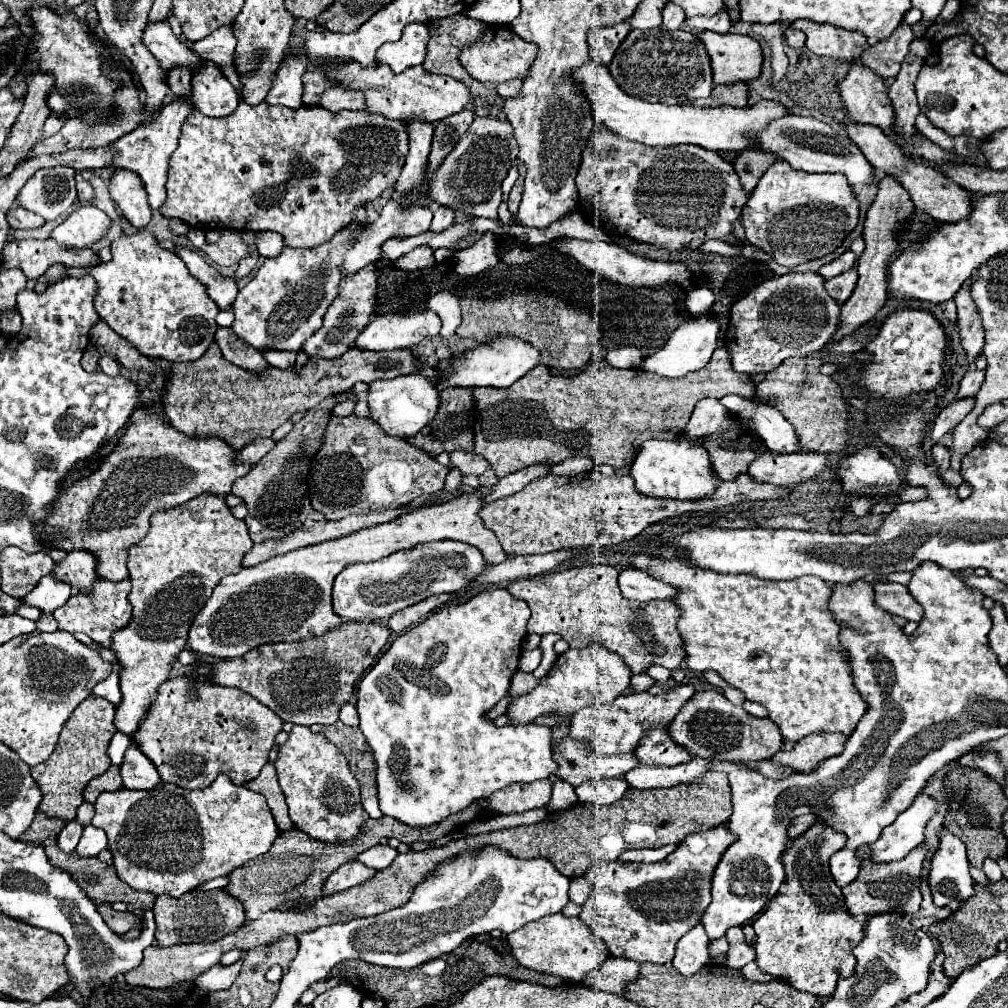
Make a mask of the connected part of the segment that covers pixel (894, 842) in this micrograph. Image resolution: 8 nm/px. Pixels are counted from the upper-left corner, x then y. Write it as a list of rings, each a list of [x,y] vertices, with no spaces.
[[[917,795],[913,805],[905,809],[889,827],[883,829],[881,839],[869,845],[869,859],[875,863],[889,863],[907,857],[923,841],[927,821],[935,815],[937,801],[929,795]]]

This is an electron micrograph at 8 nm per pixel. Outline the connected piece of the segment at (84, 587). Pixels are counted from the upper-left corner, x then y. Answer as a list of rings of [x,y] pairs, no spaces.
[[[71,551],[67,557],[55,565],[53,575],[73,587],[79,587],[81,591],[91,591],[91,585],[97,579],[95,573],[97,561],[87,551]]]

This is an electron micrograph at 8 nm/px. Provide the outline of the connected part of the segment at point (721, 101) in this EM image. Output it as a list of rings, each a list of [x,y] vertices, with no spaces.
[[[747,83],[741,85],[715,85],[713,93],[707,99],[695,101],[701,103],[701,107],[719,107],[719,105],[731,105],[731,107],[747,107]]]

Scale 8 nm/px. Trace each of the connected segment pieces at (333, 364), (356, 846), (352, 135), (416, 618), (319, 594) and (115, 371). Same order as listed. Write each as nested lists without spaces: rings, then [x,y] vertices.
[[[211,343],[201,359],[173,363],[173,373],[163,387],[163,409],[175,429],[193,437],[217,435],[231,447],[243,449],[257,437],[271,437],[271,433],[295,413],[313,409],[325,397],[349,391],[357,381],[373,383],[377,379],[393,379],[399,375],[409,375],[415,369],[417,359],[409,349],[385,353],[349,349],[335,359],[309,357],[299,371],[293,367],[267,367],[263,373],[253,373],[225,361],[217,343]]]
[[[473,803],[469,809],[453,815],[453,817],[447,817],[445,821],[441,821],[441,825],[435,825],[433,829],[409,829],[407,825],[393,821],[393,817],[369,819],[361,829],[361,837],[357,837],[357,841],[351,841],[351,845],[321,845],[321,841],[313,841],[311,837],[307,837],[299,829],[293,829],[285,835],[279,835],[267,853],[247,861],[245,865],[241,865],[233,873],[229,873],[229,883],[223,891],[229,893],[231,897],[239,899],[245,907],[247,921],[253,921],[261,913],[273,911],[287,901],[297,901],[301,897],[311,899],[311,901],[319,899],[321,897],[321,885],[327,881],[327,877],[339,865],[347,863],[347,861],[355,861],[361,851],[377,845],[381,839],[395,837],[405,845],[411,845],[415,841],[435,841],[437,837],[443,837],[443,835],[455,831],[463,823],[473,821],[477,815],[479,815],[479,809],[477,809],[477,803]]]
[[[245,101],[239,103],[239,107],[235,109],[235,113],[231,113],[229,117],[223,119],[215,119],[215,117],[207,117],[201,111],[193,109],[193,113],[187,117],[187,121],[181,127],[181,137],[179,137],[179,147],[173,151],[173,155],[169,157],[169,179],[167,179],[167,197],[165,203],[161,205],[161,215],[167,219],[181,219],[183,223],[187,223],[193,229],[217,229],[217,231],[275,231],[283,237],[283,243],[287,247],[315,247],[321,245],[325,241],[329,241],[329,237],[333,237],[333,233],[337,233],[339,229],[347,227],[353,221],[353,211],[357,207],[361,207],[367,201],[377,199],[385,189],[393,187],[401,175],[401,169],[405,165],[405,157],[407,157],[407,129],[403,121],[393,121],[387,119],[379,113],[365,113],[365,111],[339,111],[339,113],[331,113],[319,105],[303,105],[301,109],[289,109],[283,105],[267,105],[267,103],[259,103],[255,107],[247,105]]]
[[[441,593],[441,595],[433,595],[421,603],[415,603],[413,607],[407,607],[403,611],[397,611],[391,619],[389,619],[389,627],[391,631],[395,633],[401,633],[401,631],[407,631],[409,627],[413,627],[415,623],[421,623],[429,611],[445,605],[447,601],[451,601],[455,595],[453,593]]]
[[[485,483],[477,489],[469,489],[469,493],[463,491],[445,503],[413,509],[395,521],[361,529],[335,541],[301,547],[297,551],[277,555],[257,567],[245,567],[239,573],[223,577],[205,607],[197,613],[189,629],[187,649],[197,655],[233,659],[265,643],[299,641],[311,635],[325,635],[329,629],[335,629],[345,621],[333,613],[331,587],[335,577],[347,565],[377,561],[421,543],[455,539],[477,547],[487,563],[503,563],[507,559],[505,551],[501,549],[495,533],[485,529],[479,517],[479,509],[487,493],[491,493],[491,489]]]
[[[109,355],[101,359],[99,367],[101,367],[101,371],[103,371],[105,375],[113,375],[113,377],[115,377],[115,375],[119,375],[119,369],[121,369],[121,365],[119,365],[113,357],[109,357]]]

